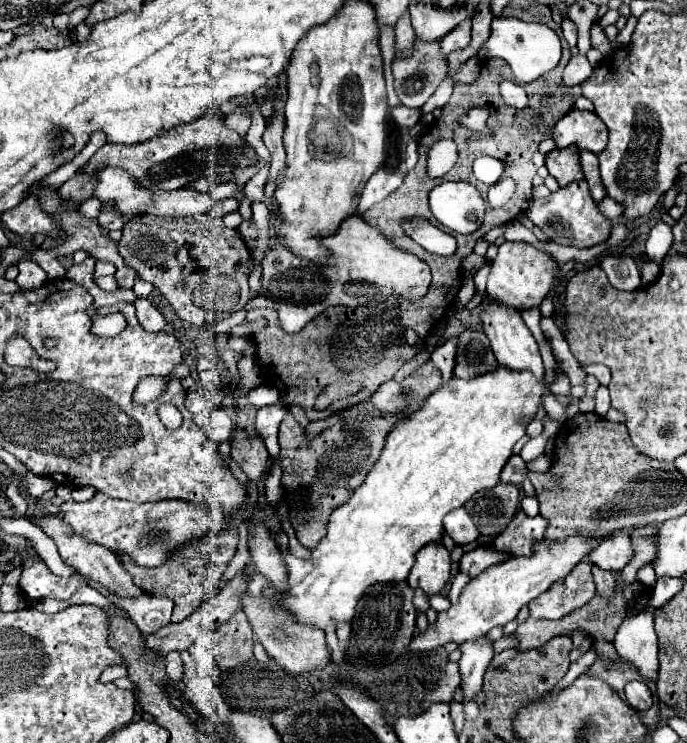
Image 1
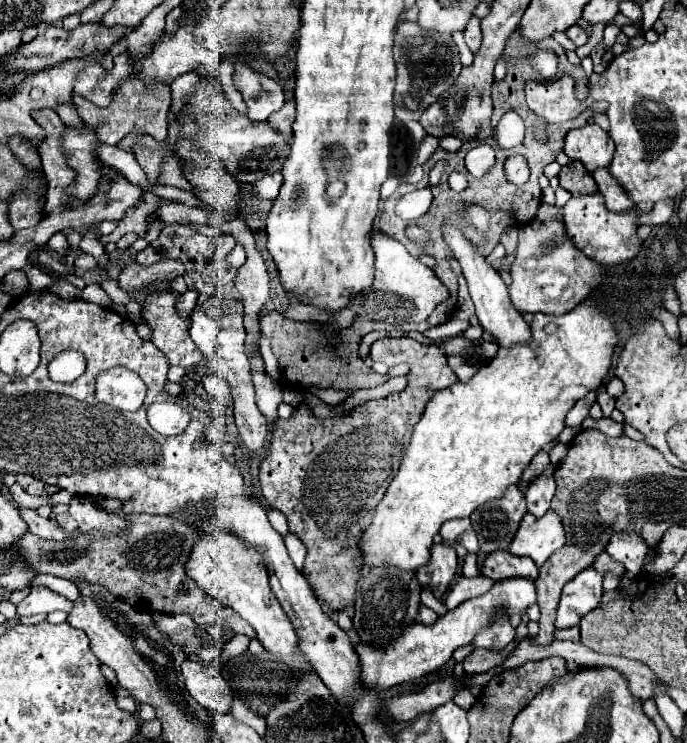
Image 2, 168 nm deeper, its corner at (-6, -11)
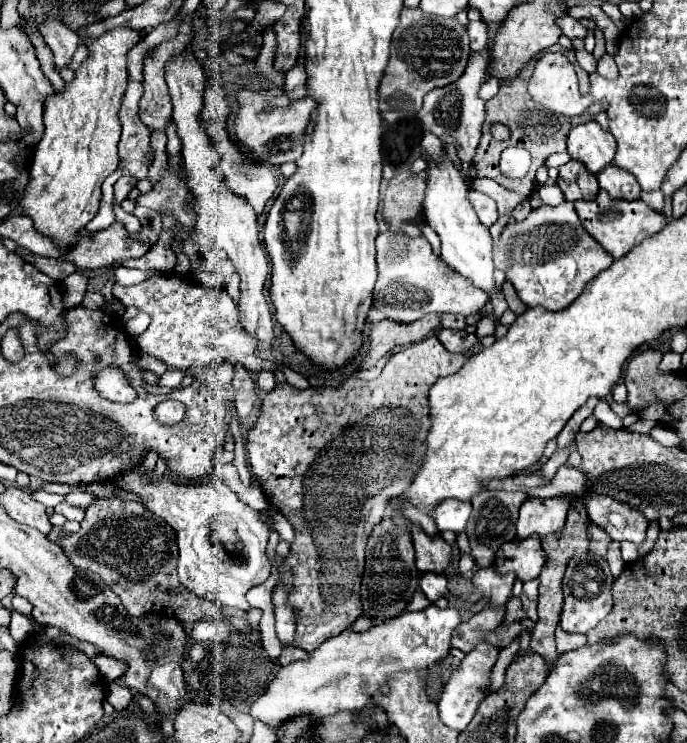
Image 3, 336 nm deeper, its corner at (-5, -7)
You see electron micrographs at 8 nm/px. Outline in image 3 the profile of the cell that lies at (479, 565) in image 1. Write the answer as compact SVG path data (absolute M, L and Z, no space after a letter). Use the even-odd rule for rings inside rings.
M519 539L517 543L503 543L495 553L495 571L497 573L515 573L521 581L531 581L539 575L545 563L545 555L539 539Z

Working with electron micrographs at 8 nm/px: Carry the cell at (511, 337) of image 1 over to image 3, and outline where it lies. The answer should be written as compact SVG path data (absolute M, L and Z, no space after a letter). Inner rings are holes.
M443 155L443 163L437 165L433 161L427 161L429 181L427 181L427 193L423 199L423 213L427 225L439 235L441 239L441 257L465 279L469 279L475 287L483 289L491 299L501 293L493 279L493 239L489 235L489 229L479 221L475 209L471 207L467 199L467 185L461 177L461 173L453 167L453 163Z

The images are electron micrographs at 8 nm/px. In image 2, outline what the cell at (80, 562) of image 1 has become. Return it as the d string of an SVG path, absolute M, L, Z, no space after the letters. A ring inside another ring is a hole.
M18 507L18 511L20 511L20 517L22 517L22 519L28 523L28 527L32 529L32 533L38 535L38 537L42 537L42 539L52 539L52 541L64 541L64 539L70 537L70 535L64 533L54 521L40 517L34 509Z

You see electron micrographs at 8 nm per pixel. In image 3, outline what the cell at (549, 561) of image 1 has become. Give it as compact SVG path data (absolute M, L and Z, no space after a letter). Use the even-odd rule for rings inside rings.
M429 605L425 611L407 611L363 633L345 629L319 645L307 661L281 667L267 693L251 705L249 713L277 727L281 721L301 713L327 717L339 711L361 709L387 683L389 673L431 669L439 659L445 659L451 649L451 635L461 625L461 613L459 607L439 609Z

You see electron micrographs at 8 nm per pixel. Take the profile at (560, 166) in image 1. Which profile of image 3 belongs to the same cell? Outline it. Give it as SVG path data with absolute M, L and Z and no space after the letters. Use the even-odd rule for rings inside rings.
M569 161L567 165L559 167L557 185L561 187L567 201L595 199L599 191L597 177L591 175L581 161Z

